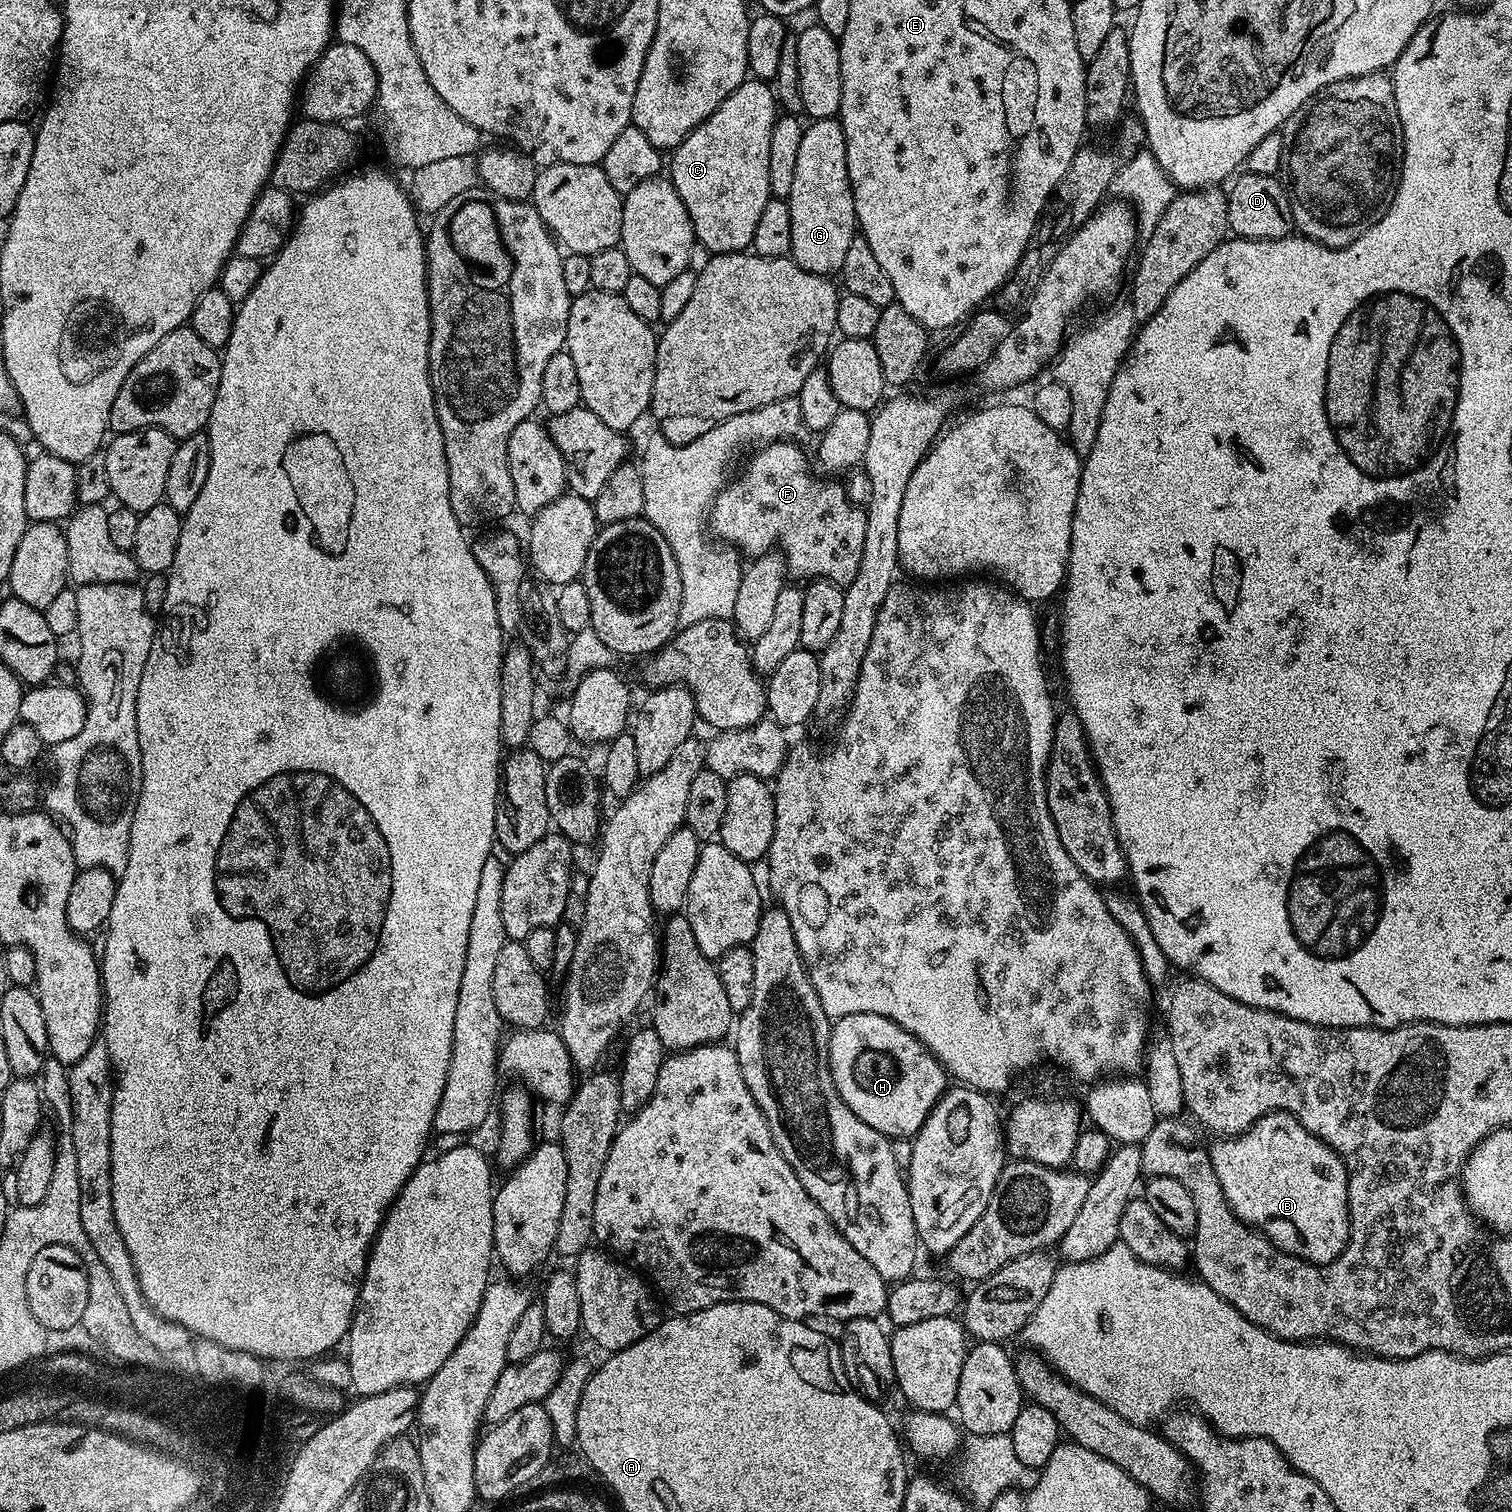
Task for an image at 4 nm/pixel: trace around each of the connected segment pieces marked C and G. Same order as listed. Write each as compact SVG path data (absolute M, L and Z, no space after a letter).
M745 79L722 106L710 114L677 148L671 149L672 173L670 179L678 198L688 211L692 223L692 235L702 246L714 254L722 252L743 252L755 241L758 218L766 210L772 196L770 190L770 130L778 115L776 93L765 81Z
M839 119L812 120L805 127L802 143L798 146L798 163L794 165L794 183L786 197L790 210L790 246L792 261L810 274L831 277L839 273L842 262L846 262L846 250L858 235L854 194L846 166L846 138Z

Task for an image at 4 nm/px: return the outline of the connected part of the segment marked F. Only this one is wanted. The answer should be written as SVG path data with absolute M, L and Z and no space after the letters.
M777 442L757 447L753 451L756 453L745 462L740 477L738 472L716 495L716 502L710 513L711 535L748 558L773 551L778 546L775 544L780 544L778 548L787 561L789 577L797 576L803 582L819 578L841 586L850 585L854 582L854 574L858 574L860 569L862 542L866 542L864 508L848 497L847 490L836 481L839 479L816 480L811 466L808 465L807 454L798 445L796 442Z

